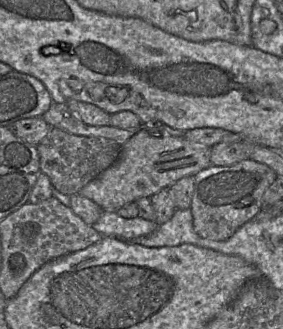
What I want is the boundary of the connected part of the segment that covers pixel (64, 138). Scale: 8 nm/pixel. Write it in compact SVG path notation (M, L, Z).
M55 127L50 128L37 150L40 172L49 177L55 189L68 196L78 194L86 184L112 166L120 155L120 145L113 140L74 135Z

